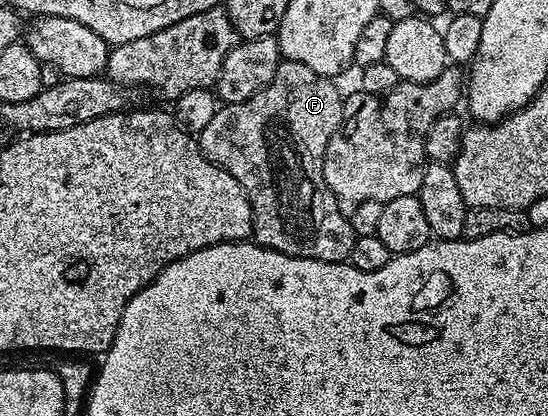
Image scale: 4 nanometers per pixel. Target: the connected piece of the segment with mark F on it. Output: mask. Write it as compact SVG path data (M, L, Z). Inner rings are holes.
M281 60L269 85L242 103L221 104L214 119L210 119L210 123L198 134L203 153L242 183L242 191L246 191L246 199L250 199L252 237L257 245L291 257L319 261L344 263L352 256L357 235L351 227L349 214L338 207L336 196L324 178L324 152L328 138L338 131L344 114L344 97L336 84L333 78L310 71L306 63Z

